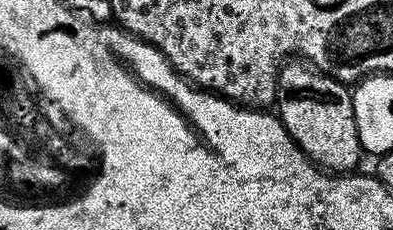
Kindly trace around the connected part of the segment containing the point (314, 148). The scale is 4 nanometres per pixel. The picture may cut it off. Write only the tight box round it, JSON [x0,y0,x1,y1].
[276,60,363,172]

